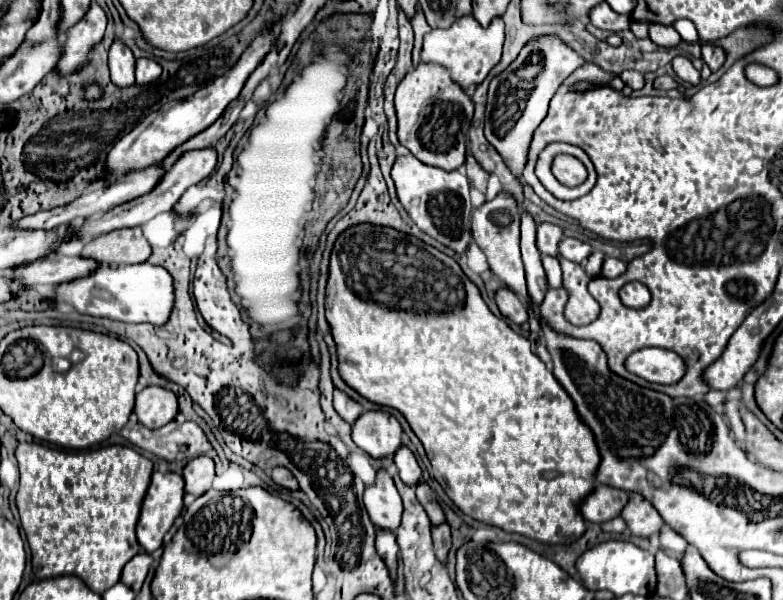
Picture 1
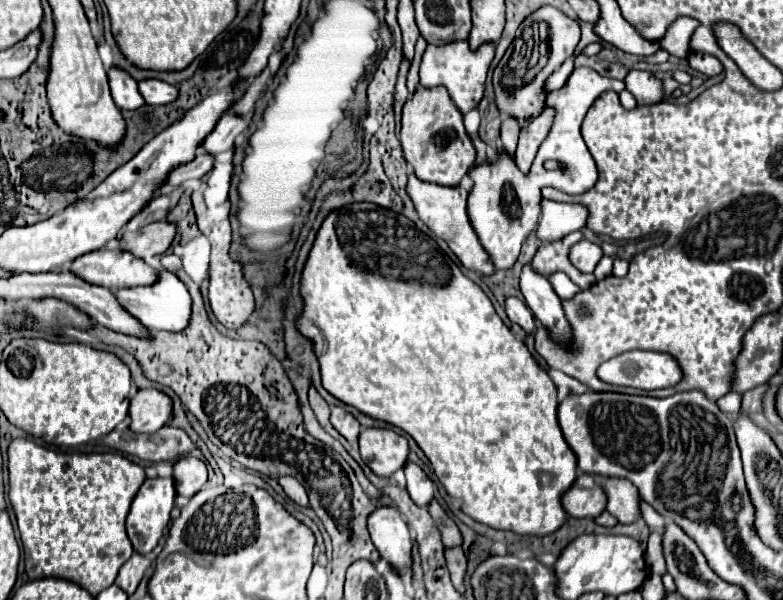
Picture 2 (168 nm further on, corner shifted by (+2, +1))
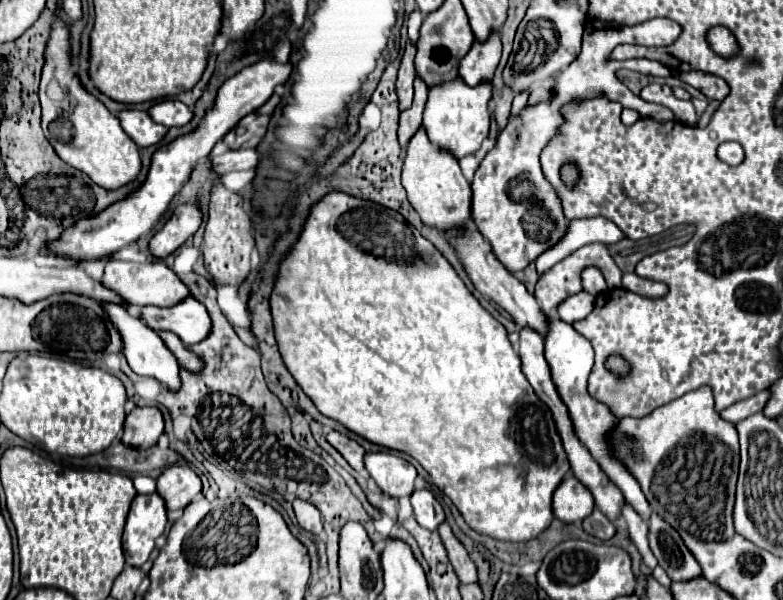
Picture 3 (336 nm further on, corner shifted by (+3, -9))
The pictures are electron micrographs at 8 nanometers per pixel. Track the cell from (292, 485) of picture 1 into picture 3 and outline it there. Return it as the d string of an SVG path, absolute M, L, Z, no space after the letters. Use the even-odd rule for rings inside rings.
M295 500L293 502L293 510L295 510L295 516L297 516L297 522L303 530L319 536L323 532L323 522L321 522L321 514L315 506L311 506L309 502L303 502L303 500Z

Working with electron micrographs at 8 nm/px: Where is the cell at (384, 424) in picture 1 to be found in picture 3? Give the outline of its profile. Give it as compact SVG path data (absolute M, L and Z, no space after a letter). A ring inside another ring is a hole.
M389 452L365 454L365 468L375 484L391 498L411 496L415 490L417 470L403 458Z

